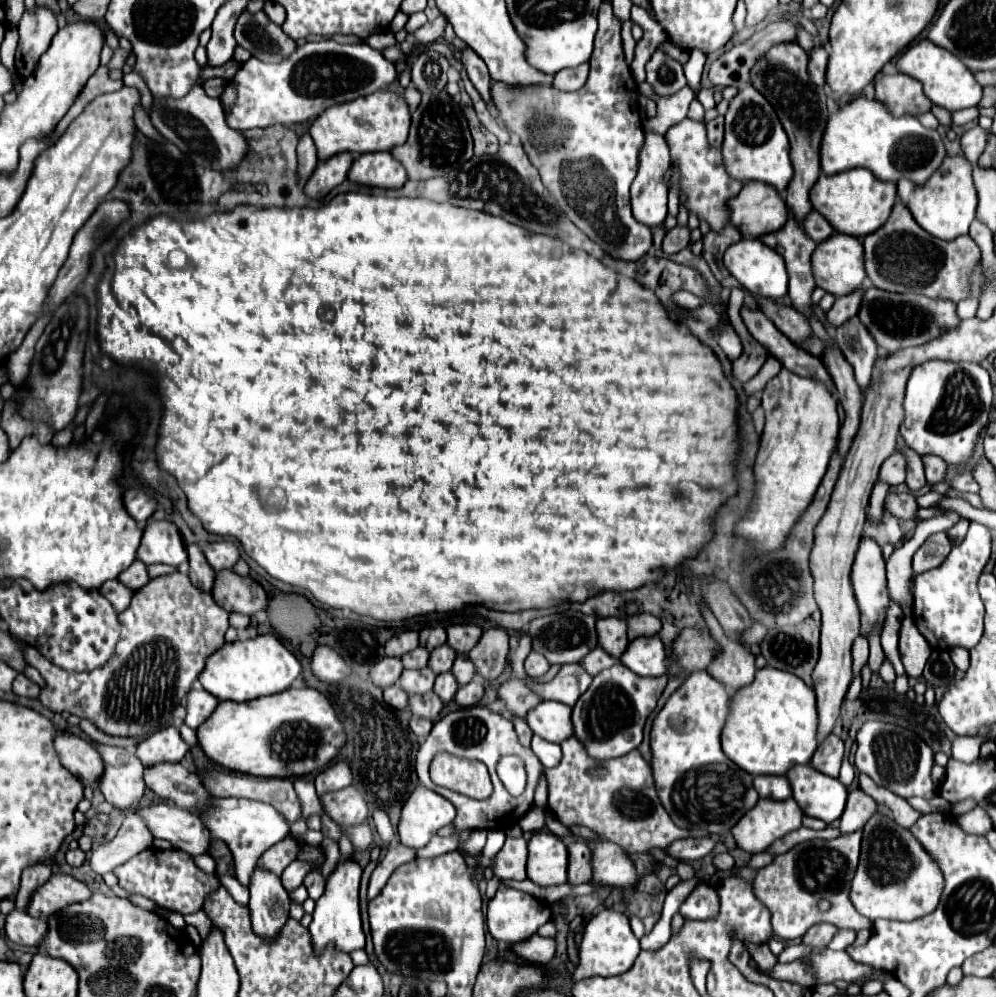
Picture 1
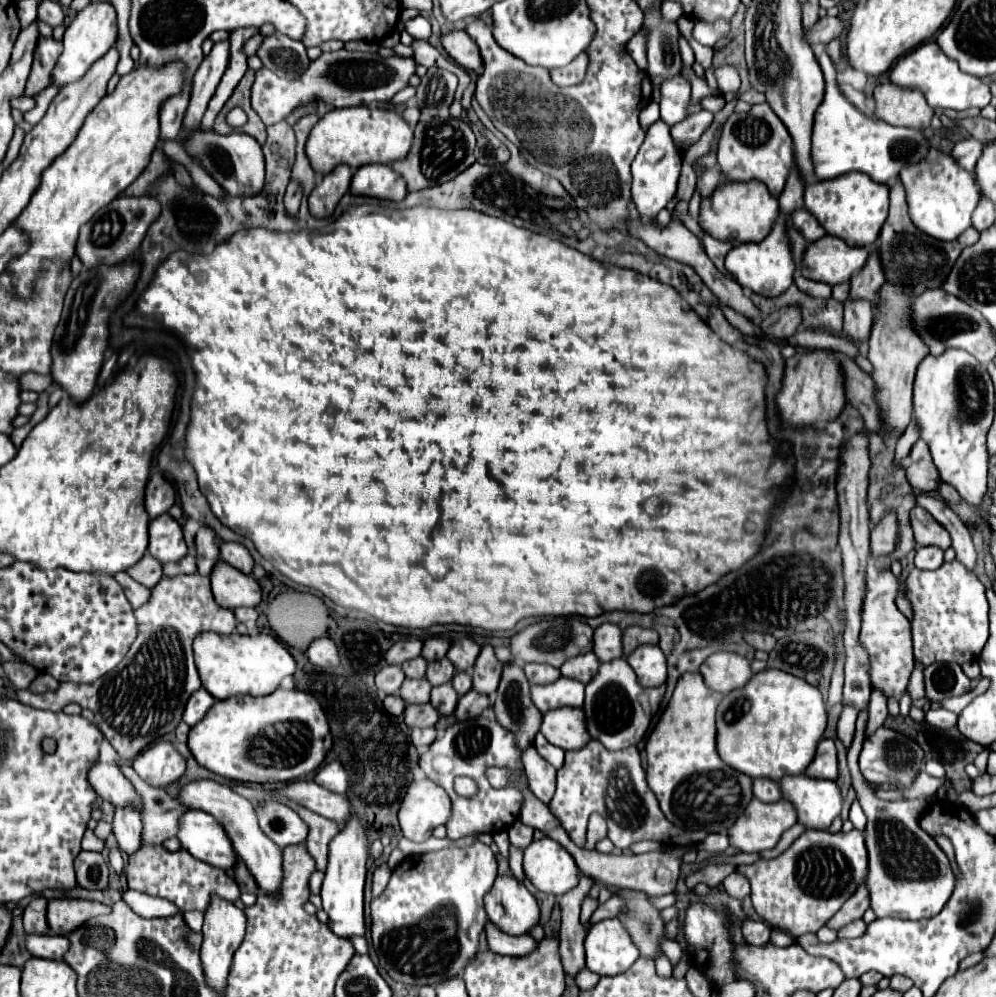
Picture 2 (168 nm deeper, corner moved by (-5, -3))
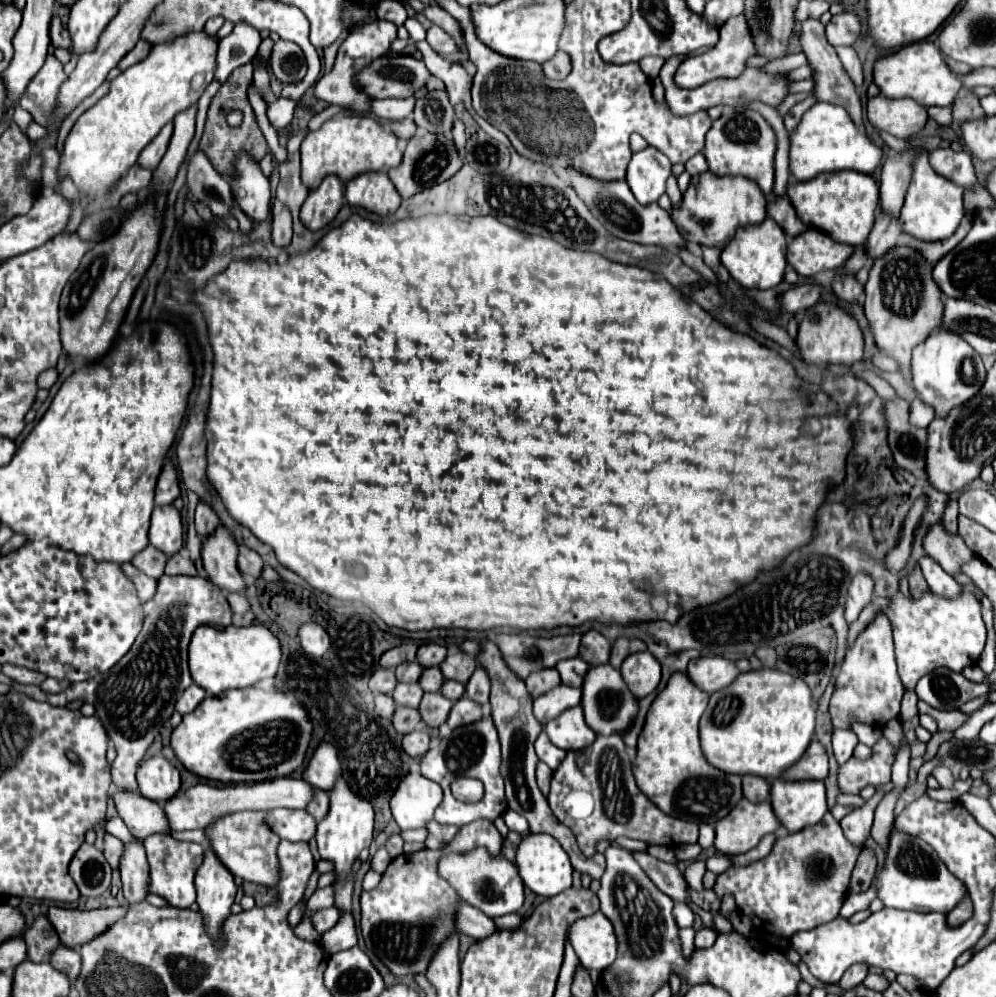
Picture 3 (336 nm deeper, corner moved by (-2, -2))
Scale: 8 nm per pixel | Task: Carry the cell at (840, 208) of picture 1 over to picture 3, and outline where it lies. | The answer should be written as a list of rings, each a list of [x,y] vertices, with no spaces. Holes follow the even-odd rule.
[[[840,170],[836,174],[818,174],[808,182],[796,182],[788,186],[790,202],[798,218],[810,226],[824,230],[836,242],[862,246],[874,226],[874,210],[878,208],[880,192],[872,176],[854,170]]]

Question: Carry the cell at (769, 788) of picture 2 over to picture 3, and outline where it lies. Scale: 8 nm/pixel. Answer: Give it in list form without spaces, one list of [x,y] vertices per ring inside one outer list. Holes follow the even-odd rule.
[[[742,776],[742,790],[744,798],[748,798],[750,802],[764,802],[770,796],[770,784],[762,776]]]

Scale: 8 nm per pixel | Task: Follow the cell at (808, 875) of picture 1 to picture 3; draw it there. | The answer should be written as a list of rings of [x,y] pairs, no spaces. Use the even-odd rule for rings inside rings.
[[[828,812],[816,826],[804,828],[800,832],[788,834],[784,838],[778,838],[772,852],[744,868],[728,868],[716,878],[714,892],[718,898],[724,894],[732,894],[738,906],[738,912],[748,916],[754,924],[754,928],[764,930],[768,934],[776,934],[780,938],[790,938],[792,934],[800,930],[812,930],[820,924],[826,924],[834,920],[840,912],[840,906],[846,898],[848,884],[850,884],[850,874],[856,864],[856,858],[860,854],[860,848],[852,846],[840,828],[840,822]]]

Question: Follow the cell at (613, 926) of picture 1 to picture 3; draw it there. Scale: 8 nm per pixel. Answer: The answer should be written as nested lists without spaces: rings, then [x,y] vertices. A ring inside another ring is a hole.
[[[602,912],[572,922],[568,928],[568,942],[580,958],[580,964],[588,970],[602,972],[616,960],[618,944],[614,928]]]

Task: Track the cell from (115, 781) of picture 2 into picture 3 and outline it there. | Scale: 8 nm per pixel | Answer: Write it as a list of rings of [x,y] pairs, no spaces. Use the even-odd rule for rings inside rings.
[[[112,788],[110,796],[116,802],[120,818],[136,838],[144,840],[152,834],[170,834],[168,818],[164,818],[164,810],[158,802],[148,800],[138,792],[124,792],[118,788]]]

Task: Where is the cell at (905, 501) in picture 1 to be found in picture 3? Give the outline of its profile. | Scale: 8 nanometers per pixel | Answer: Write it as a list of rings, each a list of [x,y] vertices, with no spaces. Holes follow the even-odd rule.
[[[942,526],[930,528],[924,540],[924,548],[926,548],[926,554],[934,558],[950,576],[958,576],[962,572],[960,564],[970,562],[974,558],[972,550],[968,550],[964,540],[960,536],[946,534]]]

